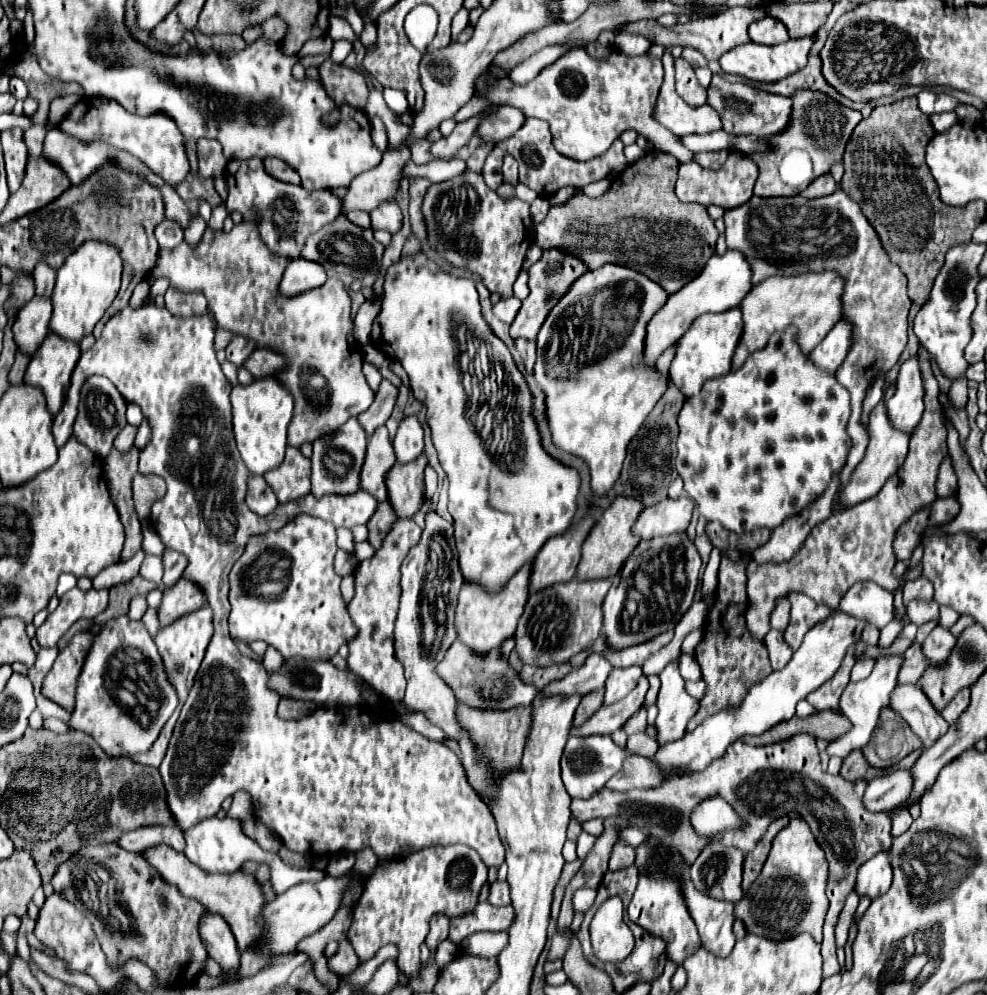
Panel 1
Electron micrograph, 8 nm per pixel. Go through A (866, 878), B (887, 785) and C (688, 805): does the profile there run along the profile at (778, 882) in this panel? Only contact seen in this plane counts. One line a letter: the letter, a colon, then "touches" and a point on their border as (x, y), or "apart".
A: apart
B: apart
C: touches (828, 869)

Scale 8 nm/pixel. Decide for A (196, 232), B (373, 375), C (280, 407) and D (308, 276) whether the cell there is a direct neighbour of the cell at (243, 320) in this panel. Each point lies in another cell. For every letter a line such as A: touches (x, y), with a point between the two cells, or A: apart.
A: touches (199, 239)
B: touches (365, 378)
C: touches (293, 404)
D: touches (297, 293)

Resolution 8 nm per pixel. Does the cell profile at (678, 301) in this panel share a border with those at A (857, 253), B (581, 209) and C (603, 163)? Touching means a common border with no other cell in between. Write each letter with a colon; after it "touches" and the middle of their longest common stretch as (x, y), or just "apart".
A: touches (745, 260)
B: touches (694, 278)
C: apart

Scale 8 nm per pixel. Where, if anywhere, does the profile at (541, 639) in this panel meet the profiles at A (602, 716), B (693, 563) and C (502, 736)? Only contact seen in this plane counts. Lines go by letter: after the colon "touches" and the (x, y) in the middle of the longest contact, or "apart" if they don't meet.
A: apart
B: touches (601, 607)
C: apart

